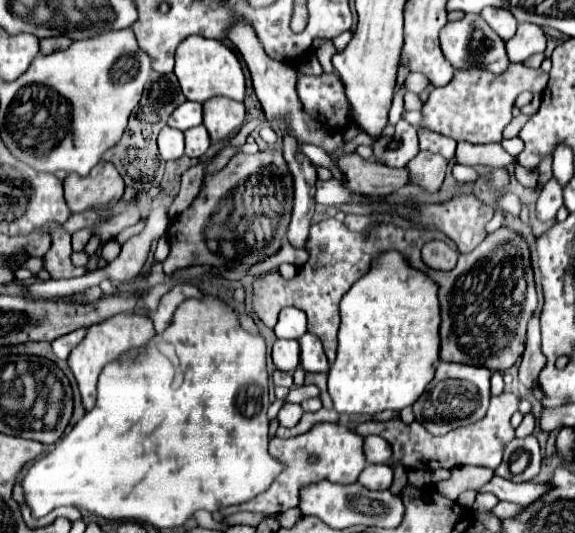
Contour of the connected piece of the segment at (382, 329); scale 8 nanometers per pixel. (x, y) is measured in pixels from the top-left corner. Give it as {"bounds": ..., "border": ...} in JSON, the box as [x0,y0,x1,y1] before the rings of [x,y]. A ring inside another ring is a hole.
{"bounds":[329,252,439,414],"border":[[[383,252],[377,256],[369,272],[353,284],[341,300],[341,328],[337,360],[329,368],[329,394],[333,406],[341,414],[377,414],[383,410],[401,412],[411,406],[435,376],[439,362],[439,284],[425,272],[409,266],[399,252]]]}

